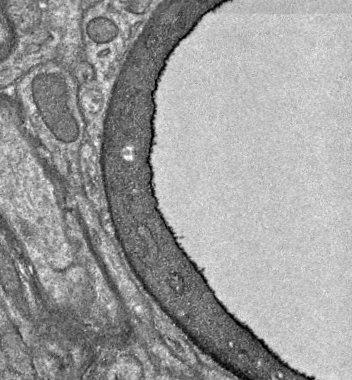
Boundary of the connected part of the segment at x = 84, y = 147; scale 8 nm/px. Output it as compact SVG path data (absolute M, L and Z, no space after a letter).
M83 141L79 150L79 170L82 178L83 191L96 212L102 207L103 179L100 166L92 145Z

